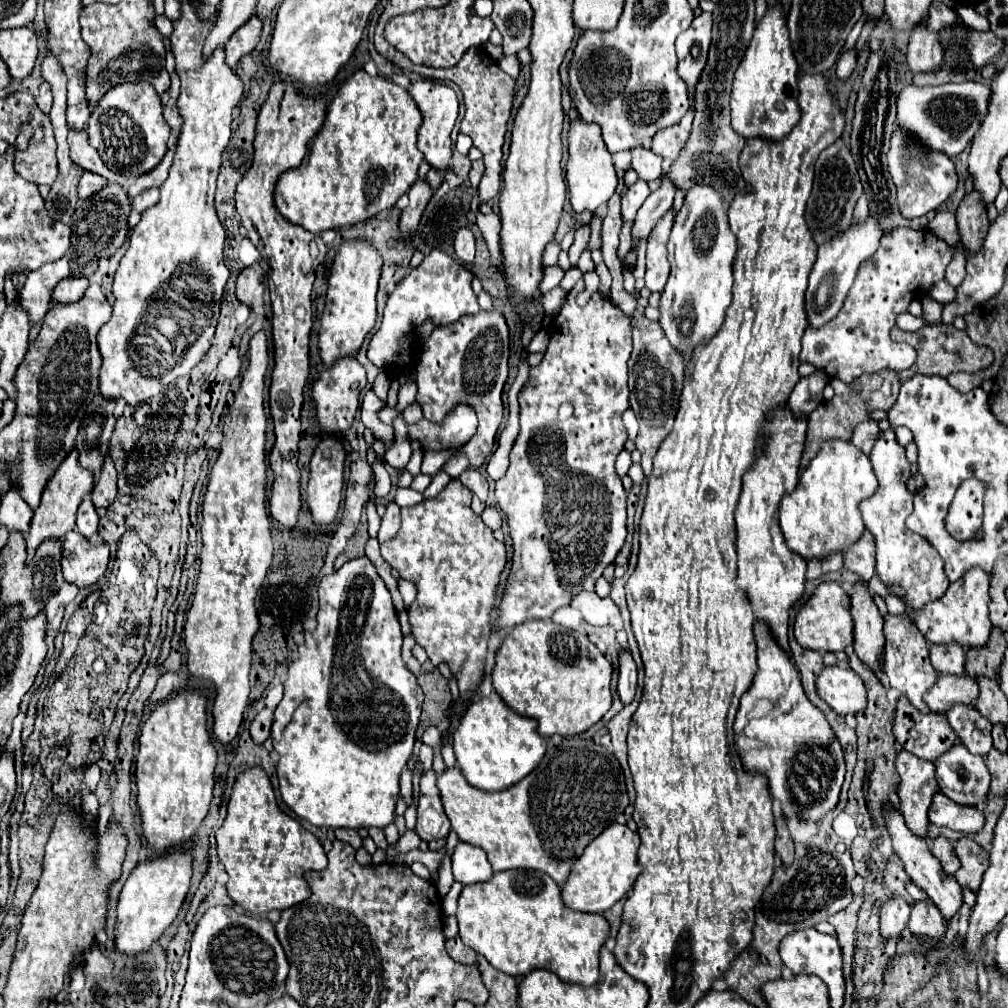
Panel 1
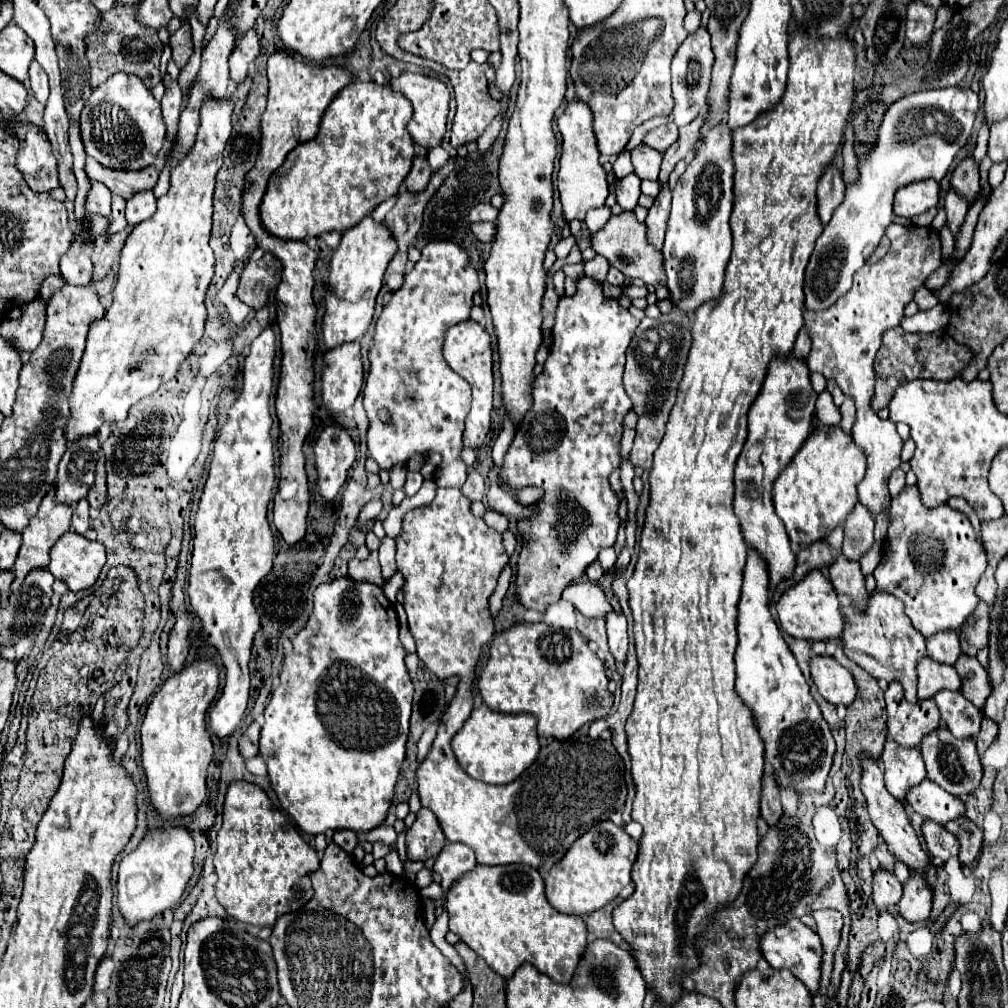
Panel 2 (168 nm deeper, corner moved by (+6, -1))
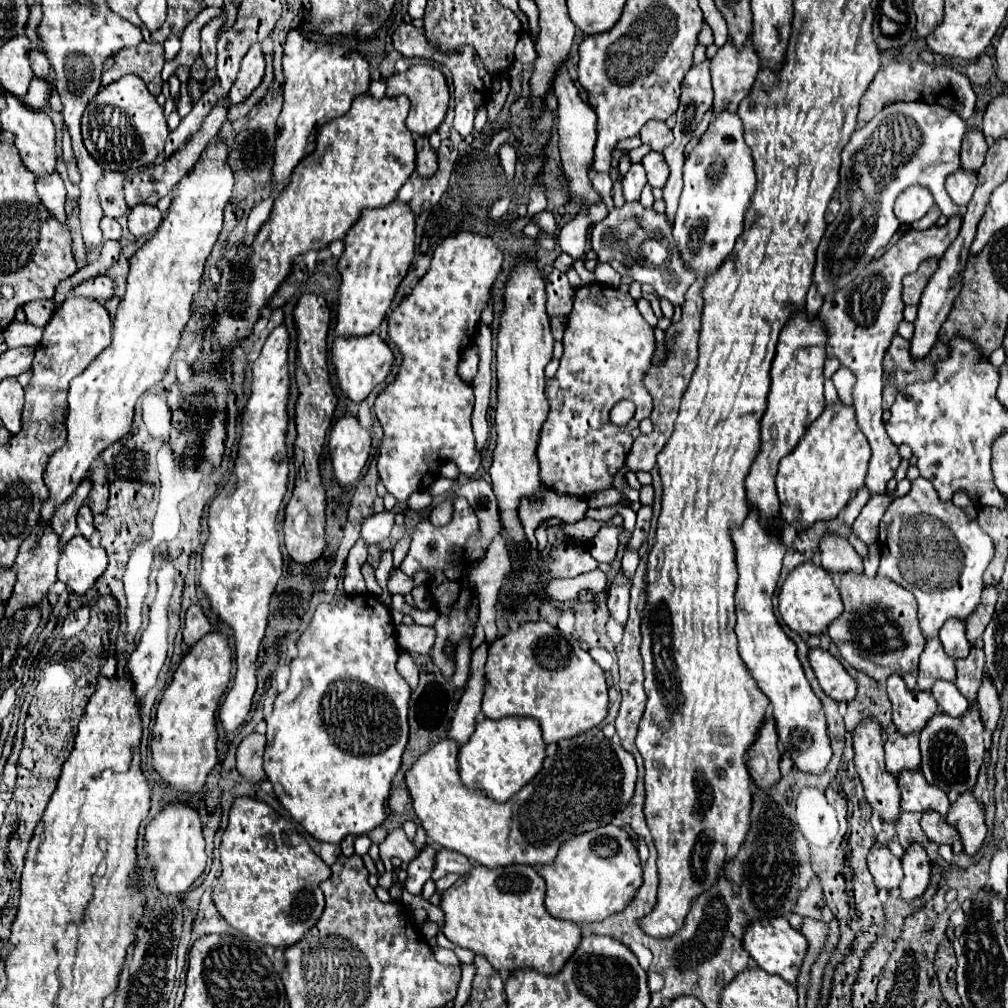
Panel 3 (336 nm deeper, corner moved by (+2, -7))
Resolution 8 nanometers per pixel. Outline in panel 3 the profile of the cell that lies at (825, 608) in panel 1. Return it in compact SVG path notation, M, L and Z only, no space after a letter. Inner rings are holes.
M812 561L802 563L788 575L788 579L780 589L778 601L780 601L778 611L784 623L796 633L808 633L808 635L822 633L828 627L828 623L832 623L832 619L836 619L836 615L840 615L842 611L838 587L834 585L830 573Z

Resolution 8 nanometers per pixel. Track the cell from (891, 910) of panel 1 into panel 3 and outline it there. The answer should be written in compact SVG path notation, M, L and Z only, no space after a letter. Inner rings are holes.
M874 843L868 855L868 869L874 877L878 889L892 891L900 885L902 879L902 865L900 859L892 855L892 851L880 843Z

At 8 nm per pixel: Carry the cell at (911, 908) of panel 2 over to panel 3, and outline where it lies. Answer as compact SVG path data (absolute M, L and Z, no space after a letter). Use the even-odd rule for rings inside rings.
M912 843L902 857L904 879L900 883L900 897L910 901L924 893L930 881L930 859L920 843Z

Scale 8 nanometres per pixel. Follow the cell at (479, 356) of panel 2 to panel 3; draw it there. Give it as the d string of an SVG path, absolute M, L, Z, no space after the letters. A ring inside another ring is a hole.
M470 347L464 351L462 359L460 359L460 377L466 381L466 383L472 383L476 371L478 371L478 347Z

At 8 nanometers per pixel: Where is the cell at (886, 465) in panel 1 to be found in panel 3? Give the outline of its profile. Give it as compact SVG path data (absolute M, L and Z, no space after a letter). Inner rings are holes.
M948 217L948 223L942 227L930 227L924 231L908 231L900 241L888 249L882 257L872 259L860 275L842 287L836 293L830 293L824 297L824 305L820 309L822 321L826 323L826 329L830 333L826 353L828 357L838 357L844 367L850 367L856 375L854 385L854 409L858 427L866 435L870 447L872 447L872 459L870 469L866 475L866 485L872 493L884 493L886 481L890 481L900 465L898 447L888 439L888 433L884 429L882 421L882 359L886 349L892 343L892 337L896 335L898 323L904 319L904 301L902 301L902 279L904 275L918 269L918 265L926 257L944 255L944 251L952 245L952 241L958 237L962 225L962 217Z

